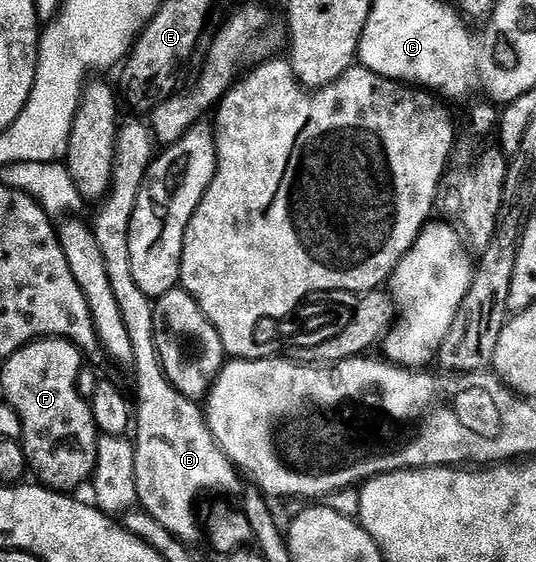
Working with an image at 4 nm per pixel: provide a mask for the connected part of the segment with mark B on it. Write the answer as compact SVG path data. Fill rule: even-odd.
M123 123L118 129L118 139L114 141L114 173L110 183L110 191L102 197L94 212L92 227L96 246L100 246L100 254L104 256L104 266L108 268L108 282L112 282L112 295L120 305L120 318L124 318L124 327L132 337L132 352L134 354L134 386L138 390L136 400L136 427L132 432L132 443L136 454L136 494L141 511L147 512L164 530L182 541L187 546L193 546L198 540L198 512L194 507L205 492L234 492L238 488L240 473L232 461L222 453L210 428L205 423L203 411L195 401L180 394L164 374L158 351L154 345L154 305L155 301L146 296L132 278L131 262L128 258L128 238L132 214L136 210L136 198L146 181L146 172L150 162L156 155L156 141L151 129L145 123Z

